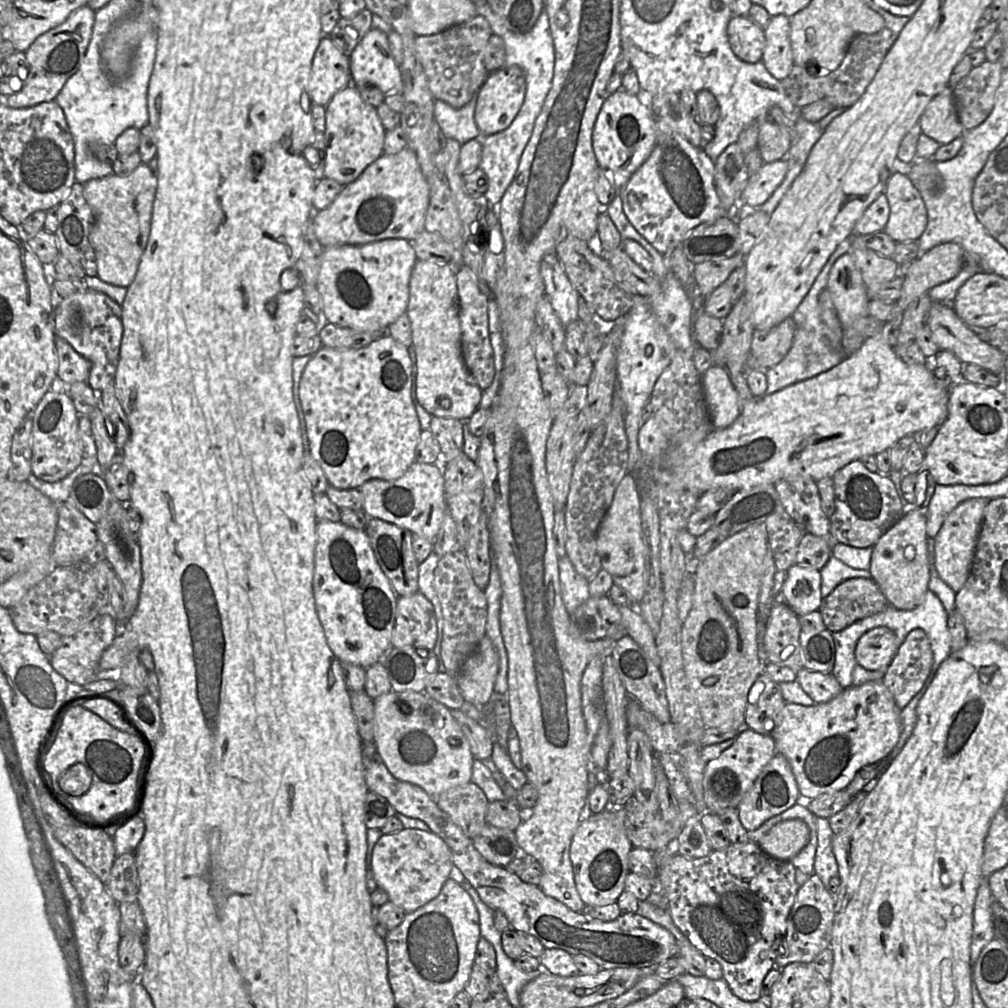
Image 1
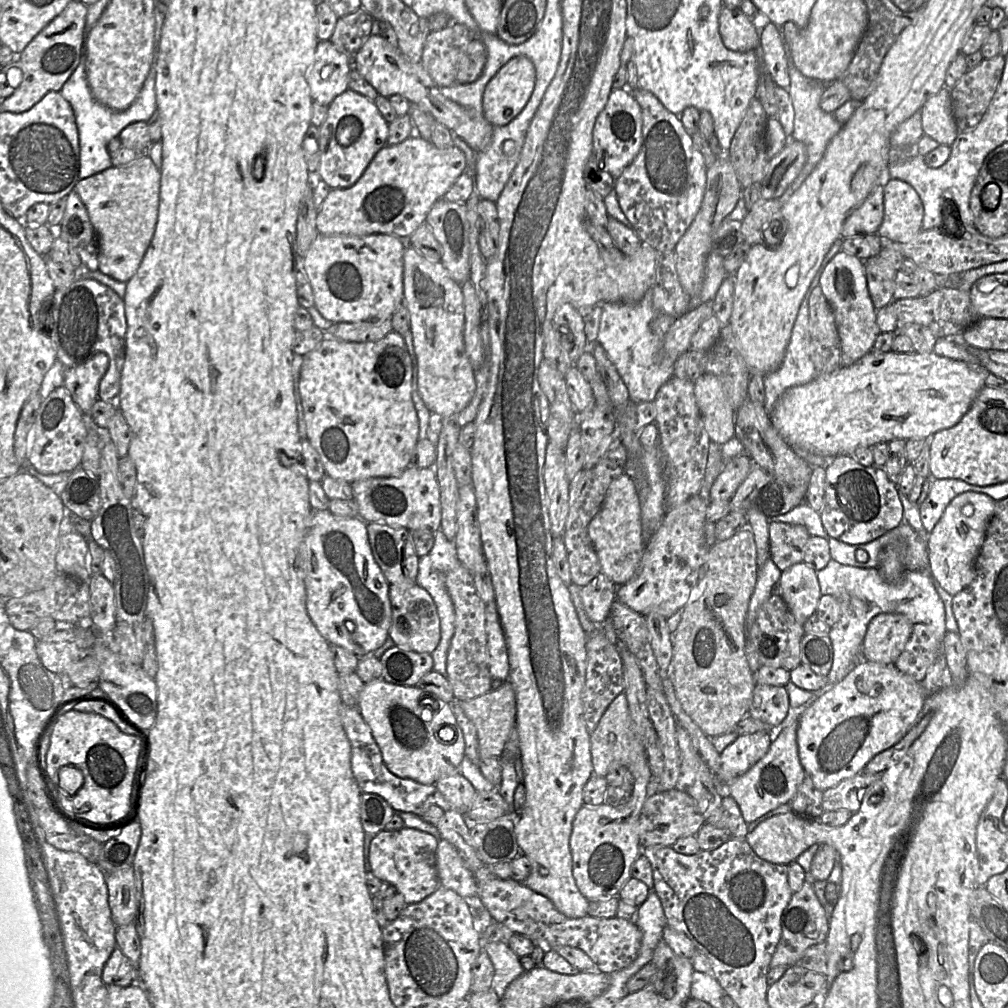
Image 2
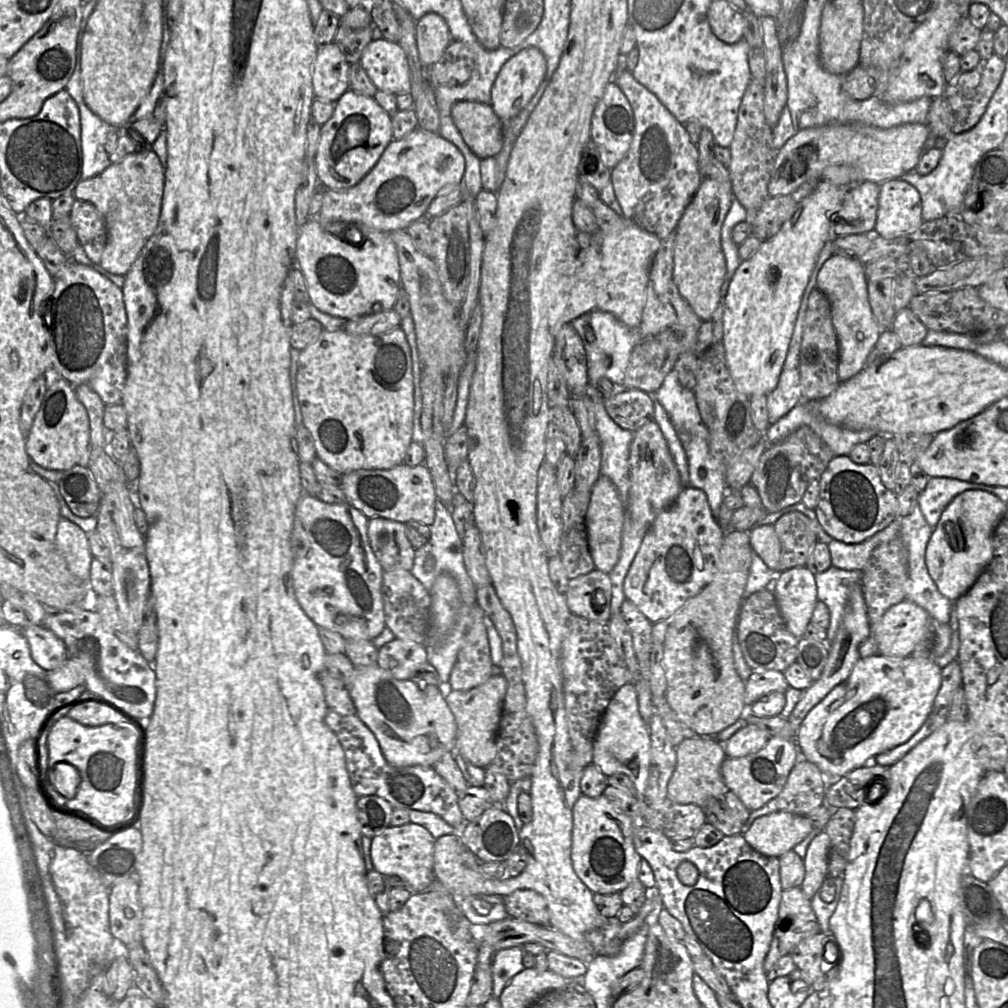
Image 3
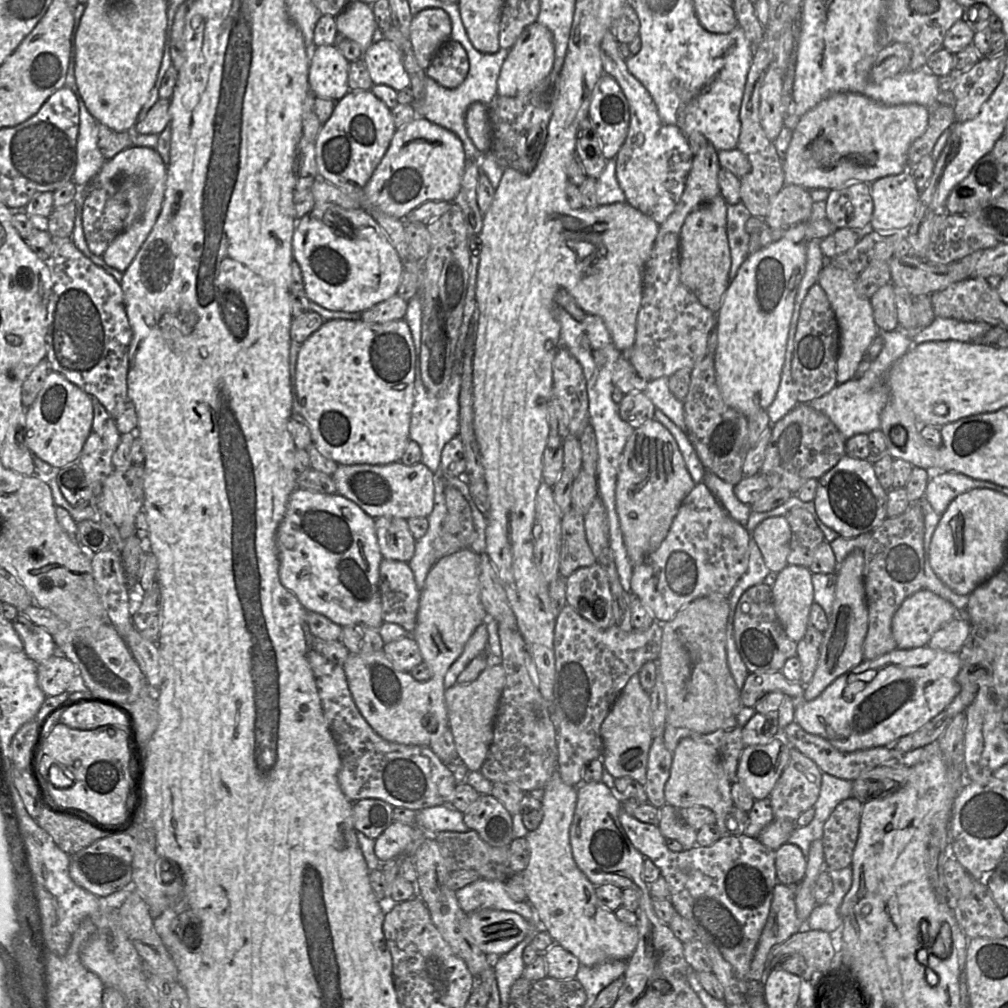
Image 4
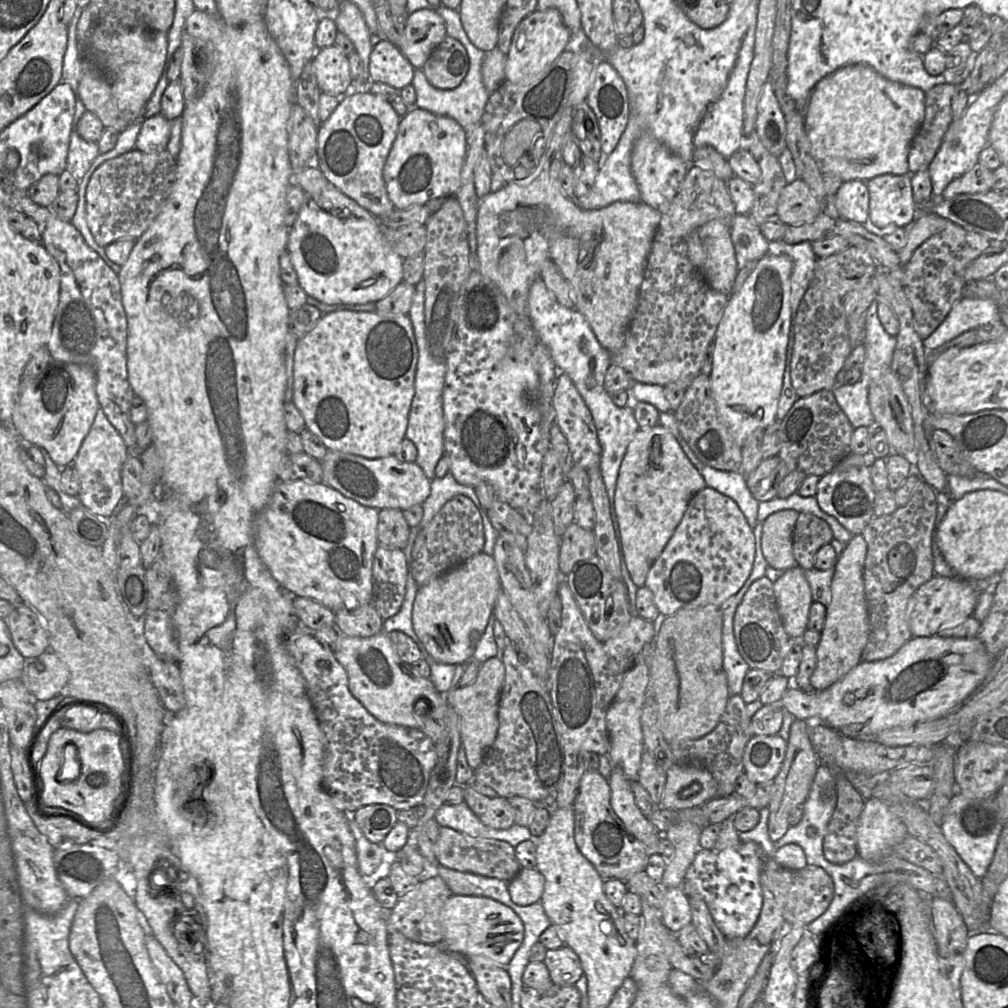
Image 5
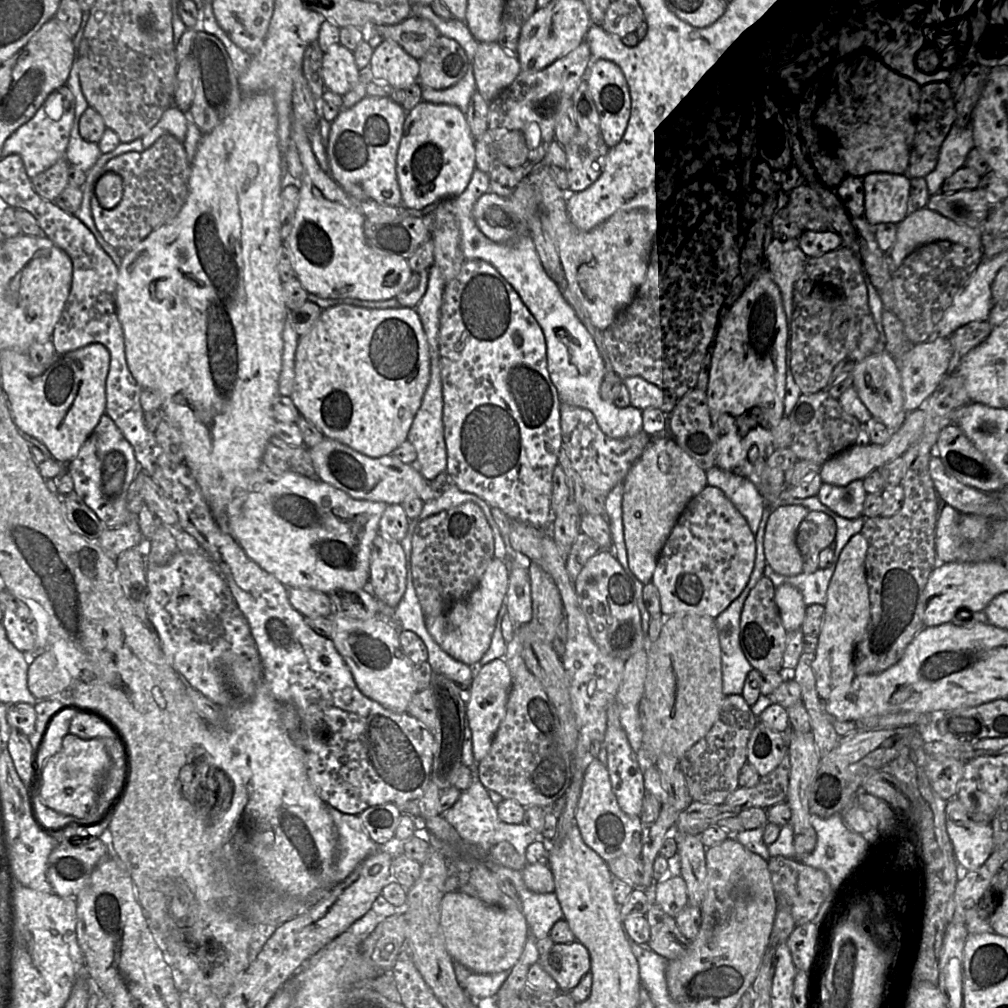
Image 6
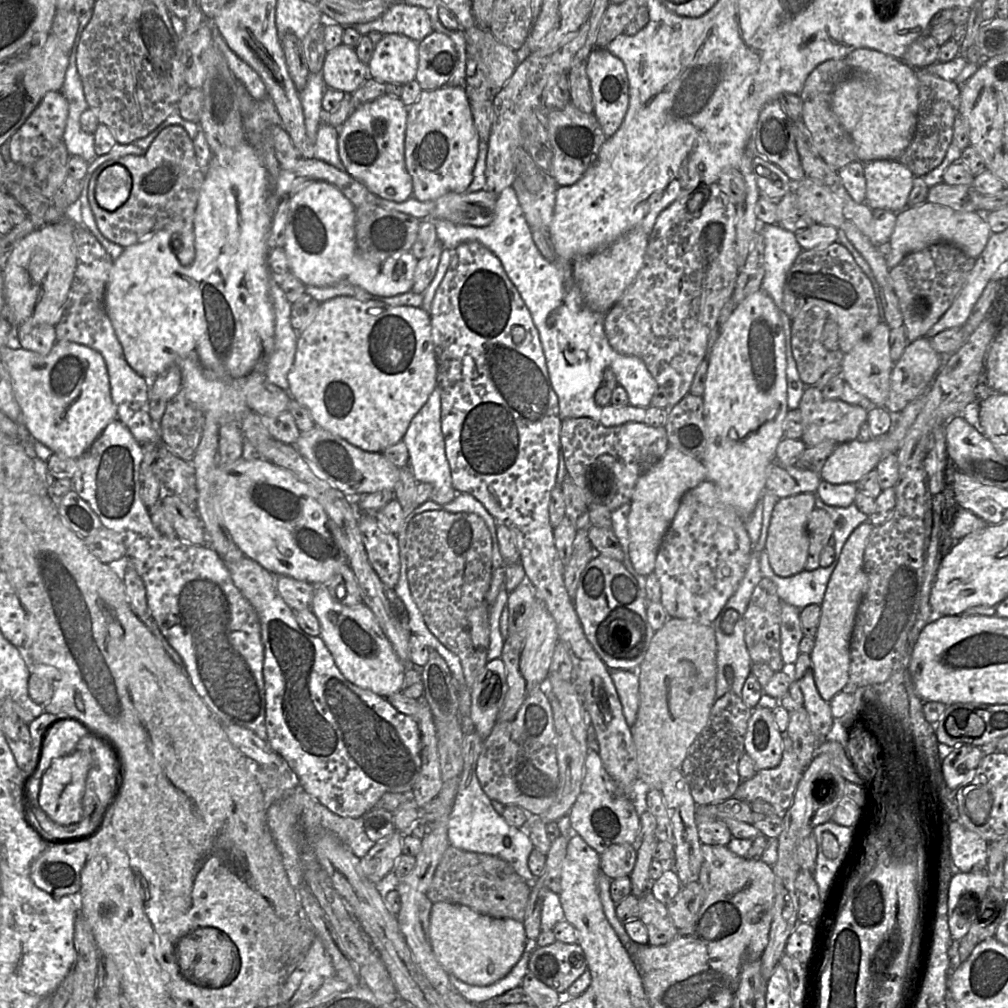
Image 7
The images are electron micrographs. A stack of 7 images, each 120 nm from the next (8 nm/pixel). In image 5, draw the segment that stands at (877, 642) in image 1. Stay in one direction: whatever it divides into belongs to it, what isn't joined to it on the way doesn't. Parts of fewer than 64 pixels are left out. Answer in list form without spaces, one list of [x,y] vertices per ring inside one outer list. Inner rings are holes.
[[[934,574],[917,589],[908,602],[907,621],[912,636],[930,637],[962,624],[974,613],[980,593],[963,578],[951,579]]]

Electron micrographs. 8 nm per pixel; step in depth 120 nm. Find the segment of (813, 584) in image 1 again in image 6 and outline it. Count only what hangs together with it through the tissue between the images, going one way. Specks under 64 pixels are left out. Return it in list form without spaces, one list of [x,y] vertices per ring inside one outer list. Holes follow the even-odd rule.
[[[783,583],[775,589],[775,602],[785,630],[793,632],[801,629],[807,608],[801,592],[795,586]]]

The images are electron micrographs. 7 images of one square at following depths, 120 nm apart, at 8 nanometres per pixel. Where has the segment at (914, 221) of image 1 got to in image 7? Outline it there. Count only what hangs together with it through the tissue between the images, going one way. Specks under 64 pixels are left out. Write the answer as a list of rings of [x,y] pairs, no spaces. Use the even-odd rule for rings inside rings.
[[[874,160],[864,163],[866,201],[871,209],[898,213],[907,207],[914,174],[896,160]]]

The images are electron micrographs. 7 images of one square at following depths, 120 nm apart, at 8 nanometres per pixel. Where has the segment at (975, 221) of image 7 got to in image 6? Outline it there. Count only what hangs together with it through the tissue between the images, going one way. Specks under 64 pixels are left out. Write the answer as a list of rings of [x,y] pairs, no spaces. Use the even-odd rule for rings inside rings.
[[[924,207],[911,210],[897,224],[896,242],[889,254],[899,267],[916,248],[938,240],[948,240],[971,249],[983,249],[982,235],[978,230],[959,225]]]

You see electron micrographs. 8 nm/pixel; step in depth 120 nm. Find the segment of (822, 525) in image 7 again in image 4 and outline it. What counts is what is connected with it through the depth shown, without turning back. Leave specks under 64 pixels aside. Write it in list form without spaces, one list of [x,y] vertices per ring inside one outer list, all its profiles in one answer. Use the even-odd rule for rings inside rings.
[[[792,508],[786,515],[791,529],[789,565],[809,567],[816,548],[825,541],[823,532],[810,512],[801,508]]]

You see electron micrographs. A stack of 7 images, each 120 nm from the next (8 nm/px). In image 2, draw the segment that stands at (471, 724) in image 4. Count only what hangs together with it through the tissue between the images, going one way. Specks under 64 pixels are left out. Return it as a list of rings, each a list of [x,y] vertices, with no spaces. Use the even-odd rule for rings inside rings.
[[[504,681],[497,689],[461,701],[460,706],[477,729],[479,758],[500,758],[511,731],[516,728],[516,698],[511,683]]]

